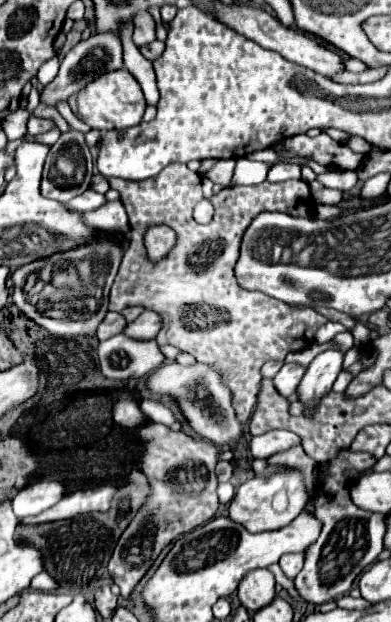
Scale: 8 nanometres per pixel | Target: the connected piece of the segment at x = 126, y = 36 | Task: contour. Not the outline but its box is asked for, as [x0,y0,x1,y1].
[120,22,158,106]

